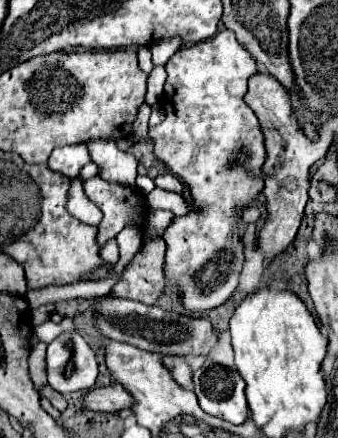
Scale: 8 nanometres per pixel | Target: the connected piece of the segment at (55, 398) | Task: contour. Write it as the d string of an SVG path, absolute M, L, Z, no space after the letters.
M46 386L44 388L44 396L50 400L50 404L54 406L54 408L58 408L60 412L66 408L66 400L64 400L64 396L60 394L60 392L56 392L56 390L52 390L50 386Z

